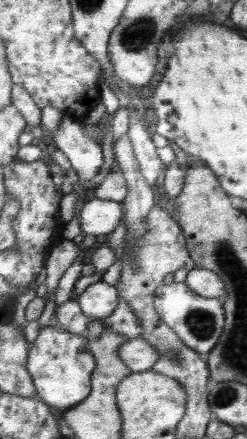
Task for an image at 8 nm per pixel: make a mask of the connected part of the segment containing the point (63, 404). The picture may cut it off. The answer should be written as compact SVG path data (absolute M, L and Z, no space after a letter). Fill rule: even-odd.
M58 325L45 326L39 331L32 344L32 361L28 361L28 369L32 369L32 377L36 377L36 389L48 405L53 405L58 412L64 413L82 403L92 392L91 376L96 364L94 354L90 350L87 337L83 334L70 333Z

